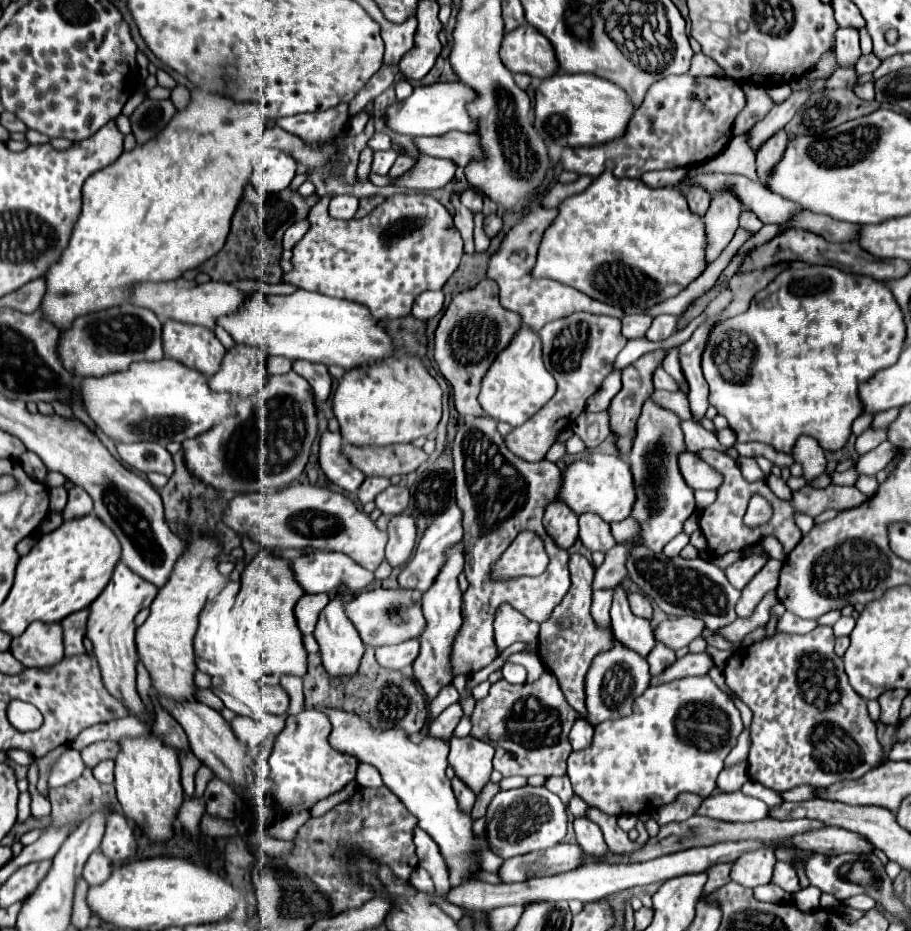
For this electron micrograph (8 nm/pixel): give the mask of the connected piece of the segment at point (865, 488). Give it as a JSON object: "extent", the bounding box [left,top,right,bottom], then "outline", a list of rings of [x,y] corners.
{"extent":[854,476,878,496],"outline":[[[860,476],[854,486],[856,486],[860,492],[864,492],[866,496],[872,496],[872,494],[878,490],[878,482],[876,482],[874,476]]]}

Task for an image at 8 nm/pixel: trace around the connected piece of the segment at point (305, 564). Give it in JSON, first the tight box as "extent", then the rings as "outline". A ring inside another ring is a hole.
{"extent":[290,550,374,594],"outline":[[[318,550],[308,556],[294,558],[290,566],[296,582],[308,594],[336,592],[338,588],[358,592],[374,580],[372,572],[368,572],[342,552]]]}

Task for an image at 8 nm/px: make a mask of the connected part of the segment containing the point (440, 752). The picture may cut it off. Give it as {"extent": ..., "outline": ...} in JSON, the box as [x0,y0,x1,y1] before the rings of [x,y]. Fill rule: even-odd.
{"extent":[316,706,482,886],"outline":[[[316,706],[316,710],[326,714],[332,724],[332,732],[328,736],[330,746],[342,754],[350,754],[358,758],[360,762],[368,762],[376,766],[382,774],[384,784],[418,818],[418,826],[424,832],[428,832],[432,840],[440,846],[440,852],[450,870],[450,886],[458,886],[462,878],[468,878],[470,872],[476,872],[480,868],[472,854],[482,846],[482,842],[476,840],[472,834],[472,818],[458,810],[450,780],[446,778],[446,768],[448,768],[446,756],[450,750],[446,738],[432,738],[430,734],[426,734],[422,742],[412,742],[404,730],[374,728],[360,714],[338,710],[338,708],[326,708],[326,706]]]}

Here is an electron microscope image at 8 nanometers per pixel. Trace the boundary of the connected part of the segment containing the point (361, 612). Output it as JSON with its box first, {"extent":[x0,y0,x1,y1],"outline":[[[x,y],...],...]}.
{"extent":[346,588,426,646],"outline":[[[374,588],[368,592],[360,592],[346,606],[346,614],[356,626],[362,642],[366,646],[386,646],[400,644],[410,638],[418,638],[426,630],[426,618],[422,612],[422,592],[406,590],[406,588]]]}

